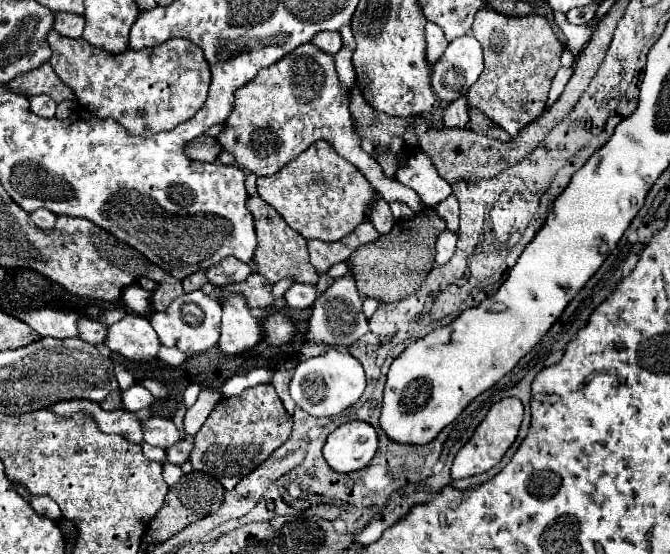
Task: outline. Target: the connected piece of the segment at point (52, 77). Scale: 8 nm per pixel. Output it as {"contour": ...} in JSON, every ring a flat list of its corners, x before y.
{"contour":[[43,63,41,67,25,73,25,75,17,75,9,87,15,91,15,93,21,93,25,97,33,97,33,95,39,95,39,93,45,93,49,97,53,97,57,103,59,101,75,101,77,103,77,97,75,93,59,79,57,83,57,75,51,67,51,63]]}

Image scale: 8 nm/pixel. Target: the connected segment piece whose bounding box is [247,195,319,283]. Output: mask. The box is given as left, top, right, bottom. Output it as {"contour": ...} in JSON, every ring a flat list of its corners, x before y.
{"contour":[[251,195,247,199,247,209,255,217,255,229,257,229,257,241,259,241,255,251,257,271,261,271,271,283,277,283,283,277,293,277,299,283,317,283,319,277,313,271,313,265,309,263,307,241,299,233,289,229,283,217,271,205,267,205,259,195]]}

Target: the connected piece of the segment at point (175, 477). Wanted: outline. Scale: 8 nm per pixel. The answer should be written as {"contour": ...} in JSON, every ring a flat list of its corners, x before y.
{"contour":[[167,461,163,463,163,479,167,485,175,485,181,479,181,475,183,475,183,471,179,465,171,465]]}

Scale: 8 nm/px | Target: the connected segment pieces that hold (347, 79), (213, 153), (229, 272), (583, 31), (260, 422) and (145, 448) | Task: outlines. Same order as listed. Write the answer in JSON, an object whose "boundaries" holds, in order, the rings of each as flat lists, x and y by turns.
{"boundaries":[[[341,27,341,39,343,39,343,47,341,51,335,55,335,67,337,67,337,73,339,73,339,79,341,79,341,85,351,91,355,87,355,69,353,69,353,63,351,63,351,55,355,51,355,41,353,41,353,33,351,33,351,27]],[[207,135,191,139,185,147,185,155,189,155,189,159,193,159,193,161,213,163,219,153,221,153,221,145,217,145,217,141]],[[225,257,217,265,209,267,205,273,207,273,207,281,211,285,223,287,223,285,245,281,251,273,251,265,247,265,235,257]],[[555,13,555,21,557,21,557,25,561,27,561,31,565,35,565,47,567,47,567,51,573,57,577,57,583,51,583,47,587,45,587,41,591,39,593,29,587,27,587,25,581,27,581,25,567,23,567,17,563,13]],[[257,385,239,397,221,399,199,433,195,435,189,461,193,469,215,477,231,491,245,475,255,471,277,447,281,447,293,427,291,415,285,411,273,385]],[[141,443,141,451,143,451,143,455,147,457,147,459,151,459,151,461,163,461,165,459,165,449,161,449,161,447,151,447,149,443]]]}

